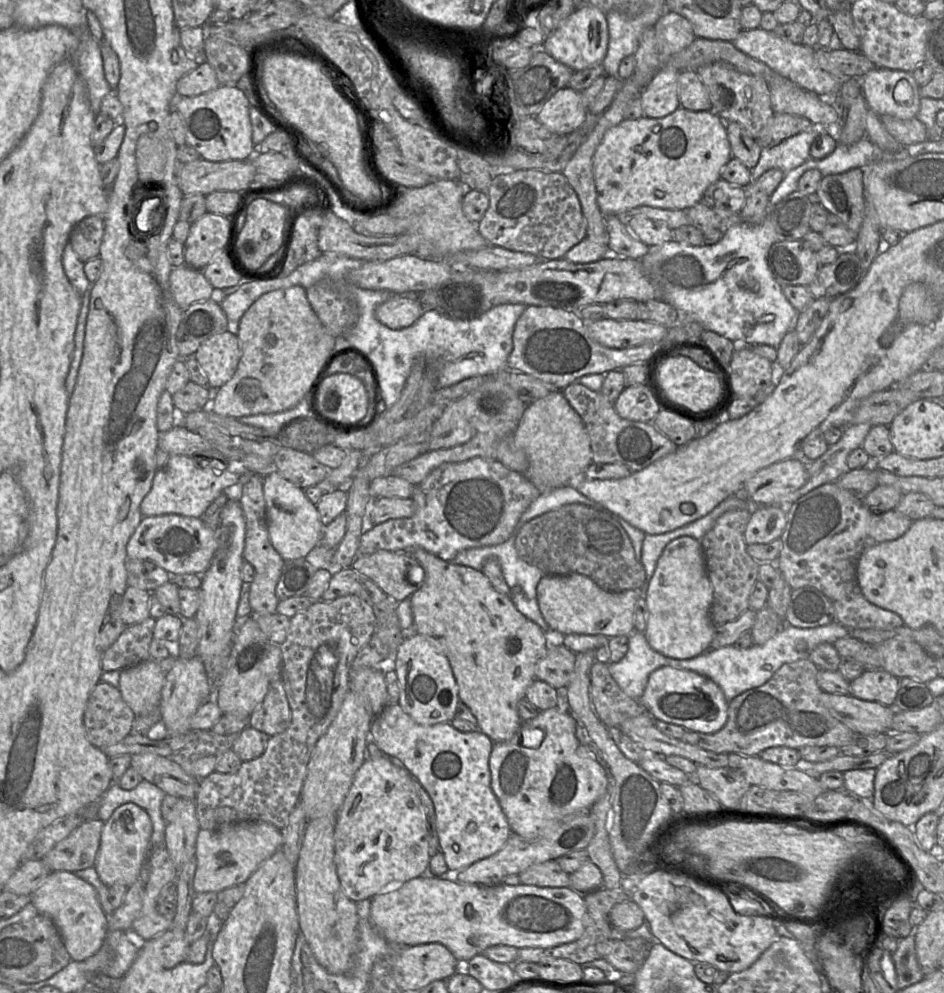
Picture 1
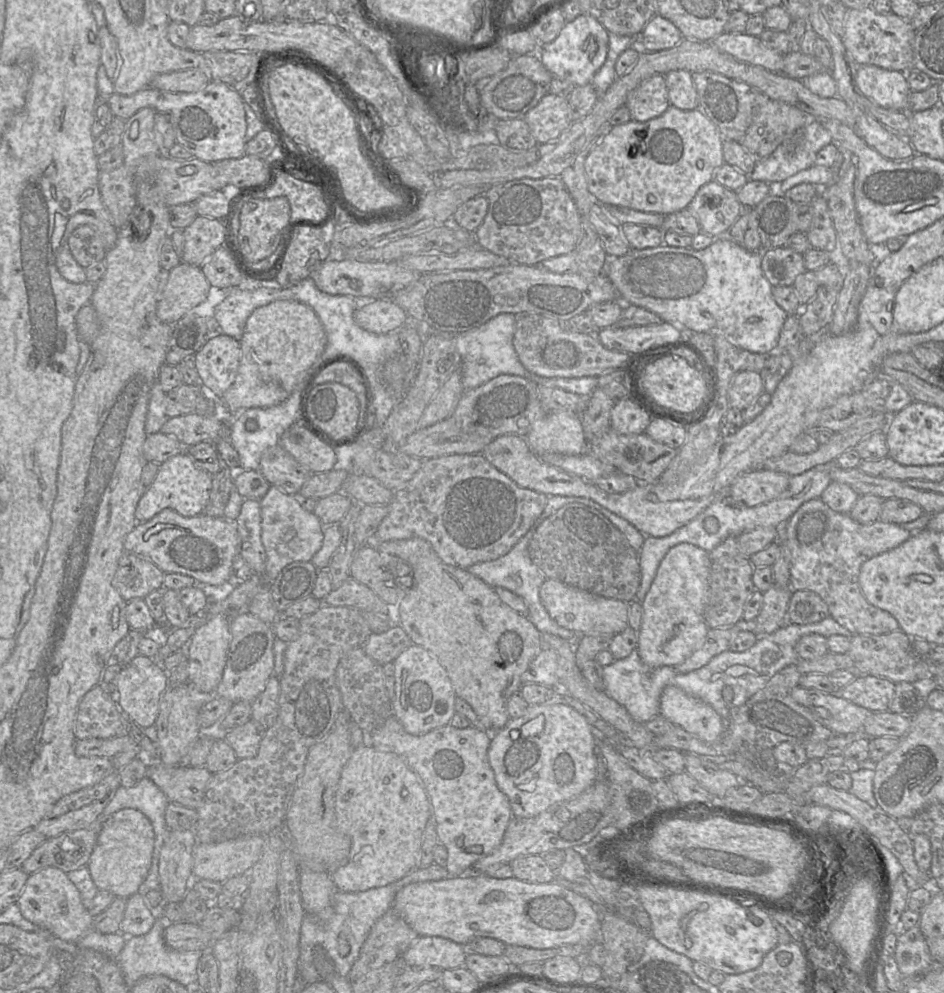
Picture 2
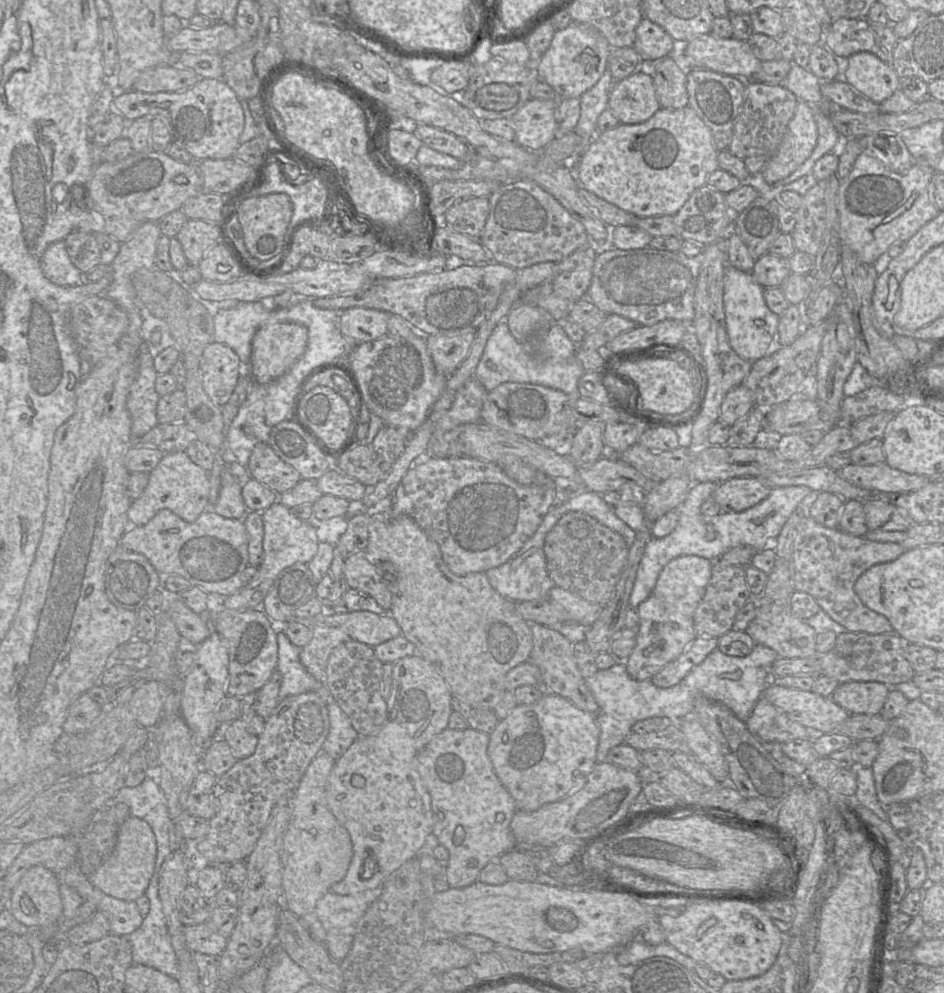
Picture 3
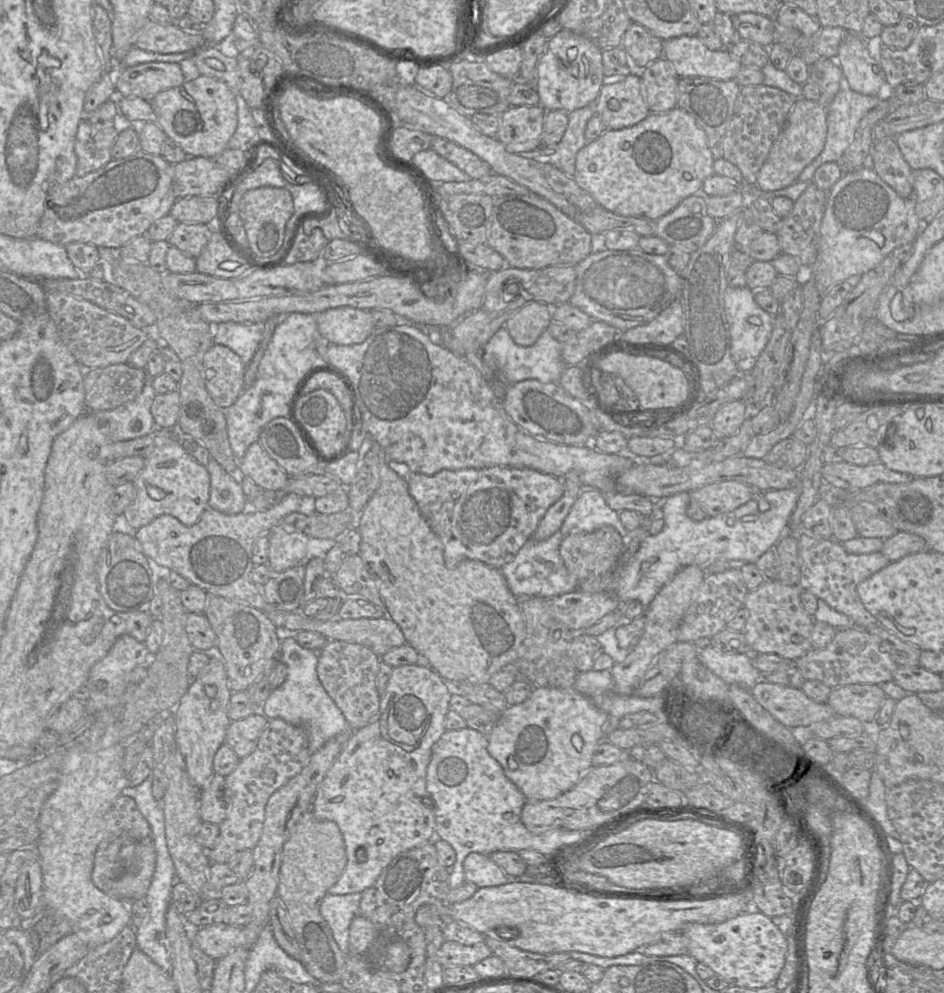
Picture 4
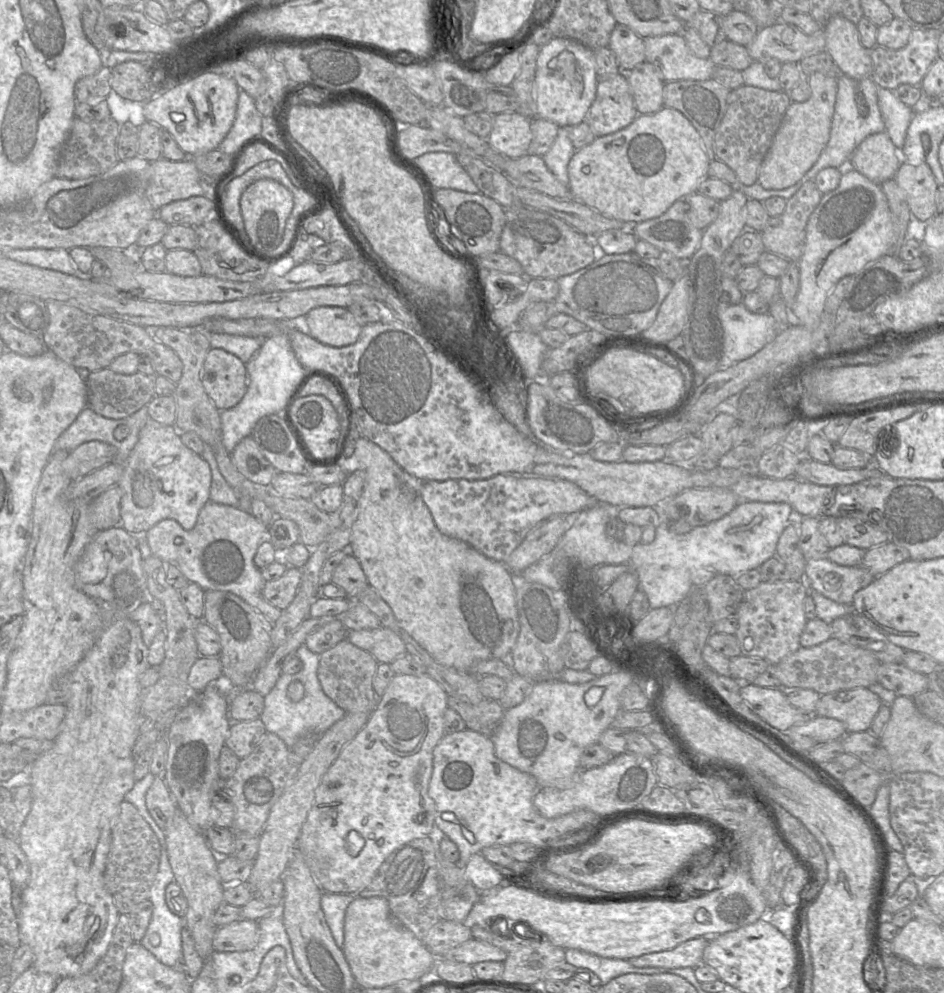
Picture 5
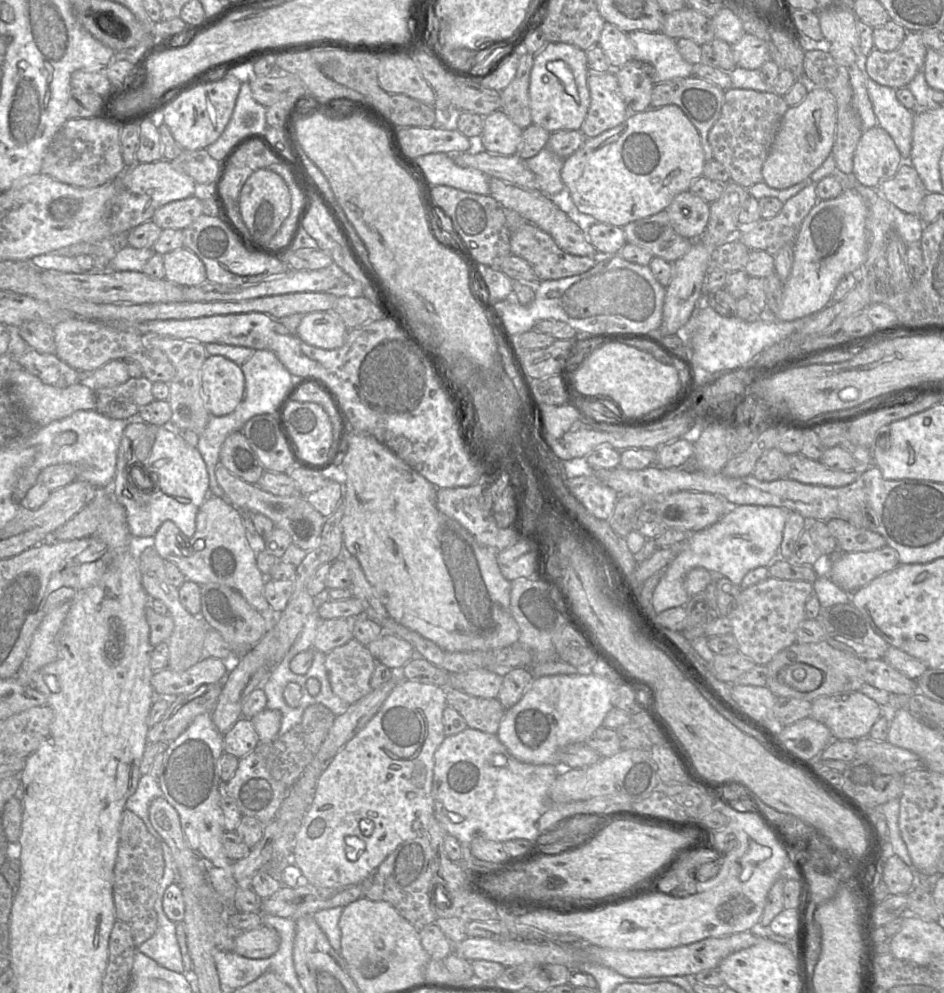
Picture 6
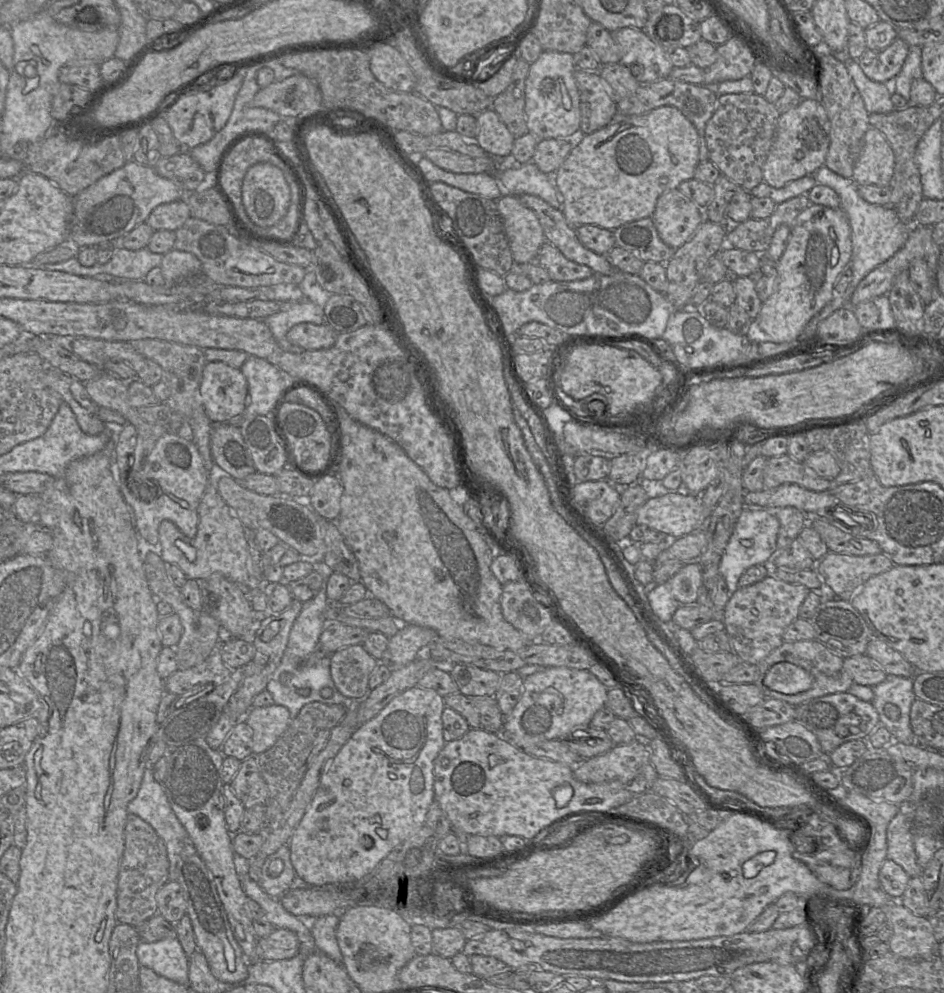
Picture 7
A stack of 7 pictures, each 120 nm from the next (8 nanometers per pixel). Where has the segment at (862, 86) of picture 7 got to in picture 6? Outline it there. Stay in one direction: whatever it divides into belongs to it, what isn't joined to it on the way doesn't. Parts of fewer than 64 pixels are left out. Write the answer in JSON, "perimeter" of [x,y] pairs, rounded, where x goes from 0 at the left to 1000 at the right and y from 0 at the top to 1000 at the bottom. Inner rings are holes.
{"perimeter":[[[915,59],[911,68],[916,77],[918,94],[930,126],[945,138],[957,162],[962,161],[966,149],[968,112],[951,101],[948,89],[933,86],[921,78],[915,67]]]}

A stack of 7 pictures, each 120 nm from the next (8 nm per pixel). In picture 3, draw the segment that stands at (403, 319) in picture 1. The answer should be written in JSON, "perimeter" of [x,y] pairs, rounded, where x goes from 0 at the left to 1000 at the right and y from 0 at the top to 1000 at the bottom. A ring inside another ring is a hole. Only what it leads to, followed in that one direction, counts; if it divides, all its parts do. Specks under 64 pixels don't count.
{"perimeter":[[[374,309],[360,314],[360,333],[375,346],[398,342],[411,335],[412,316],[398,311]]]}

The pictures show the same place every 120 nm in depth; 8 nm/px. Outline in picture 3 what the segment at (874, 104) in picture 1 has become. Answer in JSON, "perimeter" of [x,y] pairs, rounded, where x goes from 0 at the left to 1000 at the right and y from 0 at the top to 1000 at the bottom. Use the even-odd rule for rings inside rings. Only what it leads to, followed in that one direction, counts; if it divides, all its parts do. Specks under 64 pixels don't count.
{"perimeter":[[[908,52],[896,60],[891,61],[893,75],[897,84],[929,105],[932,105],[945,97],[946,94],[953,89],[954,80],[951,78],[946,67],[922,52]]]}

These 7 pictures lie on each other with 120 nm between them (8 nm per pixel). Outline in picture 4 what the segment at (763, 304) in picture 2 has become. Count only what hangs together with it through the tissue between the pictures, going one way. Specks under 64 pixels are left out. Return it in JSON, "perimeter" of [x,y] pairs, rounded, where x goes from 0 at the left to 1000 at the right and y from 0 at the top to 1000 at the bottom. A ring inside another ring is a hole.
{"perimeter":[[[677,250],[626,255],[609,271],[609,292],[602,304],[656,334],[688,325],[722,293],[722,279],[709,268],[704,257],[685,256]],[[771,288],[767,296],[767,311],[773,337],[773,355],[784,369],[785,376],[792,377],[797,367],[806,358],[815,344],[820,329],[820,318],[808,312],[799,301],[799,293],[791,288]]]}

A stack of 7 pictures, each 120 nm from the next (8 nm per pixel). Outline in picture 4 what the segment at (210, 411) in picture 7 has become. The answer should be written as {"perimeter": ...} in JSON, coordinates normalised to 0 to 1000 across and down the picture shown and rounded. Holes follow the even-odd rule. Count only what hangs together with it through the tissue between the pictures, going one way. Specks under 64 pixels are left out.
{"perimeter":[[[225,346],[215,362],[215,384],[228,407],[238,414],[257,395],[260,368],[239,348]]]}

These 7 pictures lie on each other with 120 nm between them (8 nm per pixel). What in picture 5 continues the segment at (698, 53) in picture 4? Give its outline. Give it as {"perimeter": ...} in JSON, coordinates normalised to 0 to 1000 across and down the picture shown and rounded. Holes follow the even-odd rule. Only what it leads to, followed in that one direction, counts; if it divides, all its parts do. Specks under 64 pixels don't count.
{"perimeter":[[[721,33],[686,36],[681,42],[684,61],[698,69],[704,84],[754,79],[760,65],[751,58],[737,57]]]}

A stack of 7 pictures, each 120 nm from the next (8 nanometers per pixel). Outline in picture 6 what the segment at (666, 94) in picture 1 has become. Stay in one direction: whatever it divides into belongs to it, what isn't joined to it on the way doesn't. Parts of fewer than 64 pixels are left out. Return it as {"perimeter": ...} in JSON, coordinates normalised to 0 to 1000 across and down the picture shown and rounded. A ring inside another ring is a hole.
{"perimeter":[[[624,70],[622,86],[625,106],[614,132],[621,139],[628,139],[659,125],[667,112],[657,95],[650,70]]]}

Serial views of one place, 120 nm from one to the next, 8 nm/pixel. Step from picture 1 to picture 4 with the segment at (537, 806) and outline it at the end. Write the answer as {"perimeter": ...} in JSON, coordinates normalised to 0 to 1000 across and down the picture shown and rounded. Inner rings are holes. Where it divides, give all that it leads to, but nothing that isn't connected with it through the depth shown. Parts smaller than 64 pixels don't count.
{"perimeter":[[[566,692],[563,700],[553,708],[540,710],[530,719],[530,722],[517,742],[517,757],[529,767],[537,783],[542,787],[556,802],[557,807],[574,807],[587,805],[606,795],[618,779],[627,771],[627,761],[631,751],[641,744],[641,729],[643,718],[635,714],[622,701],[607,694],[591,694],[585,692]]]}

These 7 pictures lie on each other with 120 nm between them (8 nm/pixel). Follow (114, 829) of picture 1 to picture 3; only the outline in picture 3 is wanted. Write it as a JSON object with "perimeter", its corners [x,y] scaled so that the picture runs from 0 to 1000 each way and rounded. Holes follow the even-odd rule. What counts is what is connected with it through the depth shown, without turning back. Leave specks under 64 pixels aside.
{"perimeter":[[[138,821],[126,833],[124,847],[119,859],[103,874],[101,879],[93,883],[97,890],[109,897],[111,900],[132,907],[143,907],[148,902],[154,900],[160,883],[163,879],[165,861],[165,844],[161,834],[155,827]]]}

